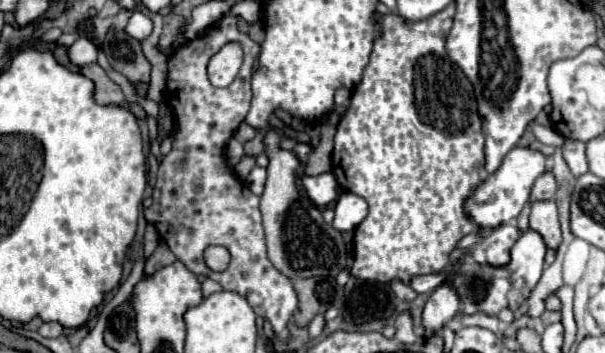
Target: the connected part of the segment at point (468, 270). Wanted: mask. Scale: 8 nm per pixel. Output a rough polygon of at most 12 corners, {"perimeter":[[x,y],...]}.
{"perimeter":[[528,229],[508,265],[466,261],[414,277],[430,295],[456,287],[466,315],[516,311],[540,281],[546,245]]}

